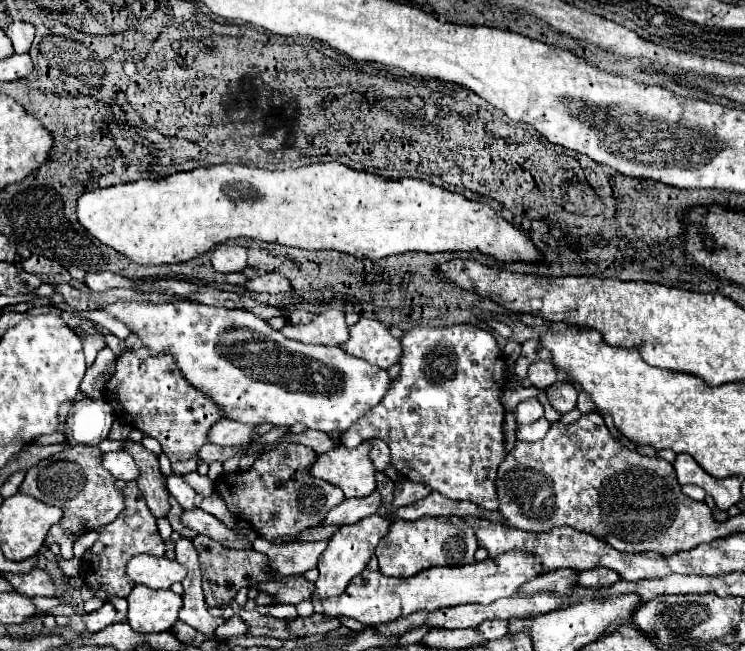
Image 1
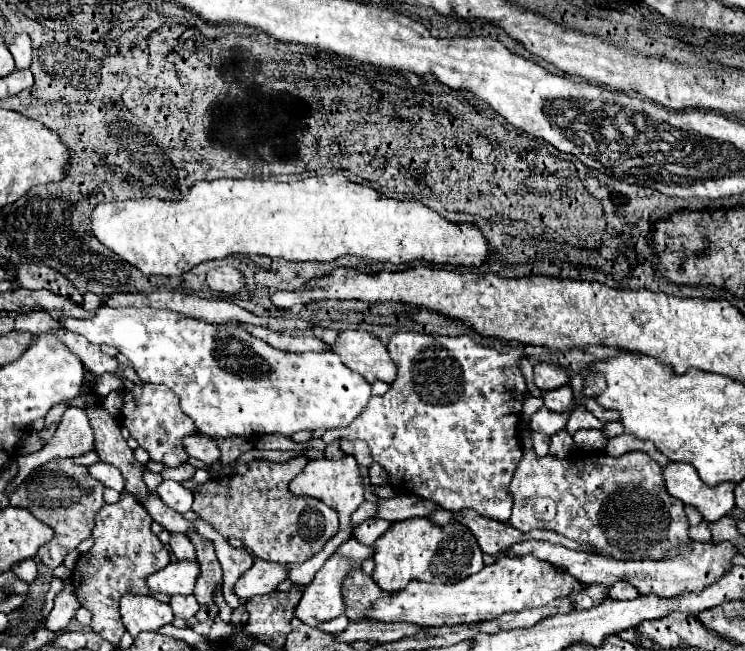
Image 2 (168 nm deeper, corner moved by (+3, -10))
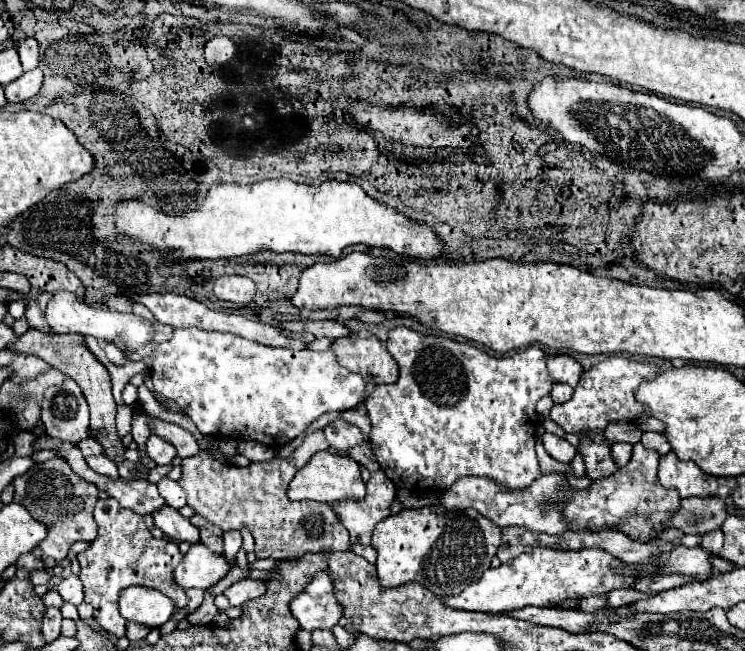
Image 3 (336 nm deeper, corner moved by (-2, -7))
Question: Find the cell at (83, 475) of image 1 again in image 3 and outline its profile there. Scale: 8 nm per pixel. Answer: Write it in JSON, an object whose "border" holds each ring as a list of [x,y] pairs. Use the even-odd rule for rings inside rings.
{"border":[[[50,458],[46,462],[34,464],[32,468],[28,468],[28,472],[24,472],[24,476],[16,476],[14,488],[14,502],[30,510],[30,514],[48,530],[48,536],[38,544],[46,556],[60,562],[62,558],[66,558],[74,542],[92,542],[96,538],[98,526],[94,522],[92,510],[98,500],[98,488],[76,476],[66,460]]]}

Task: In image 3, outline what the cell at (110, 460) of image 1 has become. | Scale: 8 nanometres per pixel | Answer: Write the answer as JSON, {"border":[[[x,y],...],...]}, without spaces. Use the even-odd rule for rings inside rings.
{"border":[[[88,456],[86,464],[98,474],[104,474],[108,478],[118,478],[118,468],[108,456]]]}

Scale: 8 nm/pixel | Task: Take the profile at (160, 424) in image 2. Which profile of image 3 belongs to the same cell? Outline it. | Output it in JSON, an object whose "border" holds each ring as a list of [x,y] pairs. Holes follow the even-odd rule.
{"border":[[[154,434],[148,438],[146,452],[156,464],[170,464],[176,458],[176,450],[172,448],[172,444],[168,444],[166,440],[160,440]]]}

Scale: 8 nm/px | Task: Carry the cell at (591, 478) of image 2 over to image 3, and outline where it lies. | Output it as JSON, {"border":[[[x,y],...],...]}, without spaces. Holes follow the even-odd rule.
{"border":[[[640,442],[634,444],[630,462],[620,468],[612,478],[594,480],[588,492],[574,490],[570,502],[564,504],[564,516],[572,522],[572,530],[596,530],[596,528],[616,528],[634,540],[648,542],[664,530],[664,522],[672,516],[674,508],[680,504],[676,490],[666,490],[658,484],[658,460],[656,450],[644,448]]]}

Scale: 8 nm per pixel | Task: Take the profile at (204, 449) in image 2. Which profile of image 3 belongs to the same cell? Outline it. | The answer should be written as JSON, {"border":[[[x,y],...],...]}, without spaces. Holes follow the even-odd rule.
{"border":[[[148,416],[148,428],[150,428],[150,432],[154,432],[156,436],[164,438],[166,442],[170,442],[170,444],[176,448],[176,452],[178,452],[180,458],[194,456],[194,454],[200,450],[200,448],[198,448],[198,442],[194,440],[194,436],[192,436],[188,430],[184,430],[184,428],[172,424],[172,422],[166,422],[166,420]]]}

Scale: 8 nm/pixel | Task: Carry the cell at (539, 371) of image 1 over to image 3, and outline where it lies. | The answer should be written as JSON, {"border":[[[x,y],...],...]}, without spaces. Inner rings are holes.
{"border":[[[558,354],[558,356],[548,356],[548,372],[554,382],[564,382],[576,388],[582,376],[582,366],[572,356]]]}

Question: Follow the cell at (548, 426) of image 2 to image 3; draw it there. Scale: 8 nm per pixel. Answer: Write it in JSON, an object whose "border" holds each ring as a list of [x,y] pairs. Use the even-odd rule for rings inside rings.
{"border":[[[612,356],[604,362],[596,364],[588,372],[582,374],[578,386],[574,388],[574,398],[570,398],[566,404],[558,404],[552,408],[550,418],[564,428],[564,432],[574,432],[580,436],[578,452],[584,458],[586,464],[586,476],[590,480],[600,480],[606,476],[612,476],[618,466],[612,460],[610,442],[604,438],[604,430],[612,422],[632,422],[640,416],[648,416],[648,408],[636,400],[636,390],[640,388],[640,382],[652,380],[658,376],[656,364],[644,364],[634,362],[624,356]]]}

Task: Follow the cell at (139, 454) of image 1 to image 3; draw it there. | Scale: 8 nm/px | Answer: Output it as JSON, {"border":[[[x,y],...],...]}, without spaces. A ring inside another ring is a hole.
{"border":[[[30,328],[24,336],[18,338],[16,344],[8,346],[8,350],[12,352],[24,352],[24,354],[34,354],[40,356],[42,360],[46,360],[50,366],[60,368],[62,372],[66,372],[80,388],[82,394],[88,400],[90,406],[90,428],[94,428],[98,432],[96,440],[104,446],[106,456],[112,458],[114,462],[122,462],[124,458],[124,446],[122,440],[116,434],[116,426],[114,426],[114,418],[116,418],[116,402],[112,398],[112,388],[110,388],[110,374],[106,370],[104,364],[100,364],[100,360],[88,350],[88,346],[84,344],[84,336],[80,334],[50,334],[50,332],[42,332],[42,330],[34,330]]]}

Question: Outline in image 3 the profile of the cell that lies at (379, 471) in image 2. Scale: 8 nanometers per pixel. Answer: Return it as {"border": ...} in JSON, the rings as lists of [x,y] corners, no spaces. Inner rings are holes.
{"border":[[[364,442],[364,444],[360,444],[360,446],[356,446],[356,448],[352,448],[352,450],[348,450],[346,452],[348,456],[352,456],[356,462],[360,462],[360,464],[364,464],[370,472],[376,472],[380,466],[376,464],[376,460],[374,460],[374,456],[372,456],[372,450],[370,450],[370,446],[368,446],[368,442]]]}

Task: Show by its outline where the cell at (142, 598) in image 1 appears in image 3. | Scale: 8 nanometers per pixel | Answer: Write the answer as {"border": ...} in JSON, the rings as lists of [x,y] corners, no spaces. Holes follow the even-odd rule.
{"border":[[[128,586],[120,592],[120,614],[126,620],[162,626],[174,612],[174,604],[162,592],[148,586]]]}

